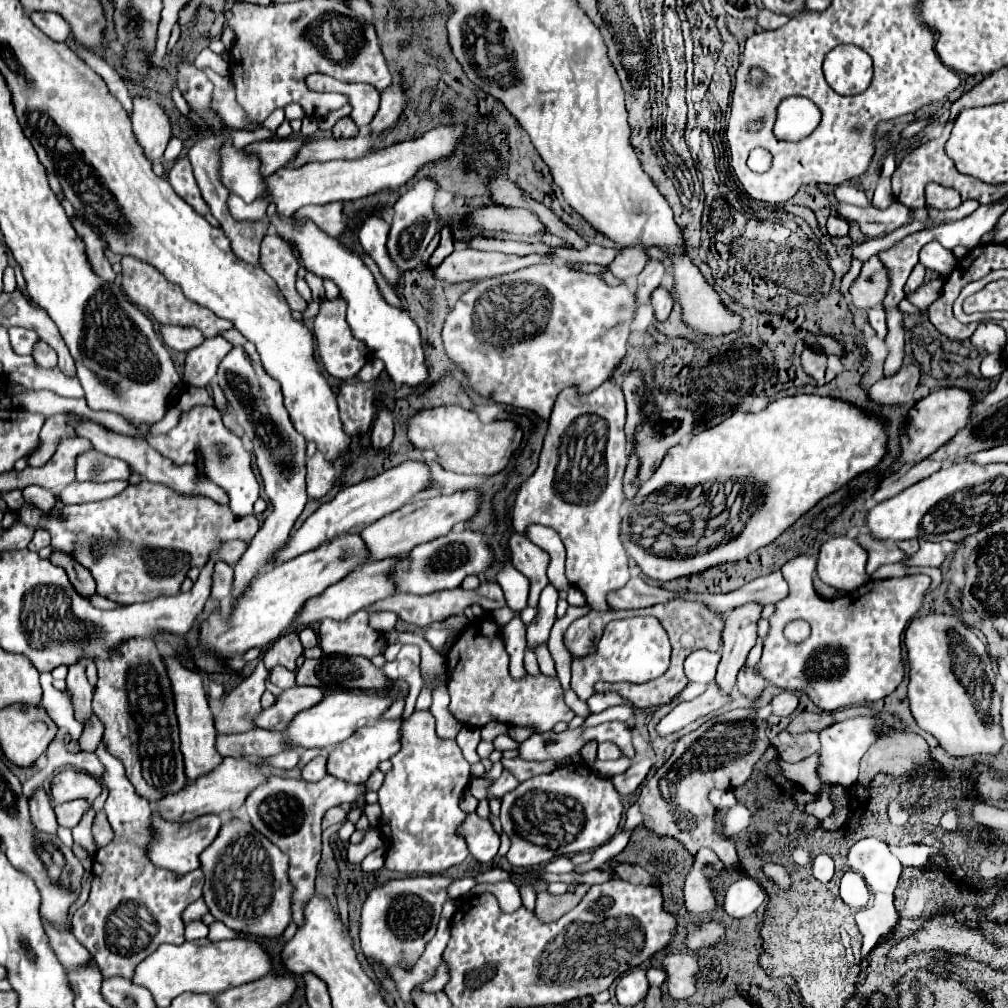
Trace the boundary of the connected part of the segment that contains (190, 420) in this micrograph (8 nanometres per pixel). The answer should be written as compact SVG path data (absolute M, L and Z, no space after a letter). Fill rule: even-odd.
M195 406L193 410L181 416L177 428L173 428L169 434L151 436L145 430L141 430L141 434L155 450L159 450L163 456L179 464L187 464L187 462L195 464L195 452L201 448L205 456L205 474L209 476L211 482L215 482L227 492L231 512L239 518L253 514L253 504L259 498L259 484L251 470L251 452L247 450L243 438L231 434L223 426L221 414L213 406Z

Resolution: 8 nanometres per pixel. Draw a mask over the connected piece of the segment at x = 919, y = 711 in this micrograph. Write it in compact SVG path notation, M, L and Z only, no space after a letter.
M931 612L911 620L905 646L911 668L907 698L917 726L933 734L951 756L999 752L1003 746L999 730L1001 698L993 688L993 660L977 634L959 616Z

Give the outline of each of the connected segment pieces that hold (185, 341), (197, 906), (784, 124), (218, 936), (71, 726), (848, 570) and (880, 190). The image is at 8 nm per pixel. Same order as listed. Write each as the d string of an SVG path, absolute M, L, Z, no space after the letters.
M161 326L161 334L165 344L169 344L169 348L179 350L179 352L189 352L193 348L197 348L199 344L203 344L205 336L201 330L195 328L179 328L179 326Z
M199 898L197 902L193 902L191 906L185 908L185 912L183 912L183 924L189 924L189 922L199 920L199 918L201 918L203 914L207 914L207 912L209 912L209 910L207 910L203 898Z
M791 96L785 98L777 108L775 136L779 140L797 142L807 138L821 122L821 110L809 98Z
M213 922L213 924L209 926L209 936L207 936L207 938L219 942L219 940L227 940L227 938L237 938L237 934L239 934L237 930L225 926L223 922Z
M41 672L41 688L43 688L41 704L47 708L47 712L51 714L51 718L55 720L55 724L59 728L65 728L71 734L71 738L75 742L79 742L79 738L83 736L83 724L79 724L75 720L71 700L67 696L63 696L63 692L55 690L51 682L53 682L51 674L49 672Z
M837 536L821 546L817 560L817 576L845 592L857 590L869 578L865 574L867 550L849 536Z
M880 177L876 190L873 196L873 205L880 210L889 207L889 204L893 202L893 194L891 194L891 180L885 180Z

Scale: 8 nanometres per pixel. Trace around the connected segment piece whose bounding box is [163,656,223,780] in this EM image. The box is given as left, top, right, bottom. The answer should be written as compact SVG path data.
M165 656L163 662L165 662L167 676L169 676L171 688L173 688L173 702L175 702L175 714L177 714L179 732L181 732L181 752L185 758L187 778L197 780L199 776L211 772L211 768L215 768L223 760L223 756L215 748L215 738L217 738L215 718L207 706L207 696L203 690L201 676L195 670L189 670L187 666L183 666L173 656Z

